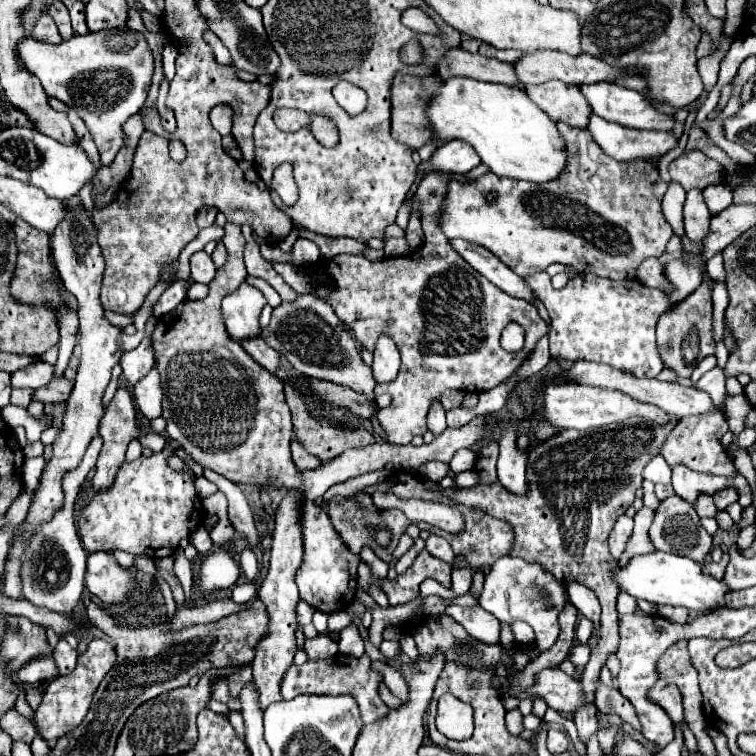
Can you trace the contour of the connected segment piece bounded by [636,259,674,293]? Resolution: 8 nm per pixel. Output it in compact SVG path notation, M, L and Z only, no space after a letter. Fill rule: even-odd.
M658 259L644 261L644 265L640 265L636 275L638 275L638 281L642 281L644 285L660 289L660 291L664 289L664 293L672 293L672 289L674 289L672 283L664 275L664 265Z

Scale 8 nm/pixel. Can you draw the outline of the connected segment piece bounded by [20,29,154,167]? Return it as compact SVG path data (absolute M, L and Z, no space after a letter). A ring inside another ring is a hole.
M106 29L104 33L74 35L60 45L36 43L28 37L20 41L20 61L24 61L24 67L42 81L42 87L50 97L64 101L80 113L98 145L102 165L108 167L126 139L122 123L142 109L148 97L154 59L144 35L132 29ZM112 85L122 85L122 97L110 97L114 95L108 93L108 87Z

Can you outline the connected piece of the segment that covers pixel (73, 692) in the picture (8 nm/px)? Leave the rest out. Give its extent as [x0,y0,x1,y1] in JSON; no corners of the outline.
[36,639,116,743]

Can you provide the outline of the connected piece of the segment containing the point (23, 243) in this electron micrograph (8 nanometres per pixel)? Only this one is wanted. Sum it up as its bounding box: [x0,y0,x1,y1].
[12,219,62,305]

